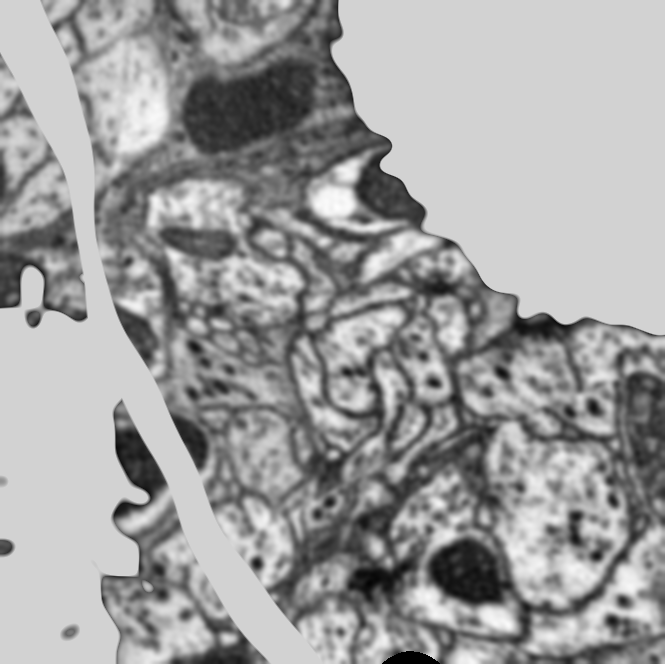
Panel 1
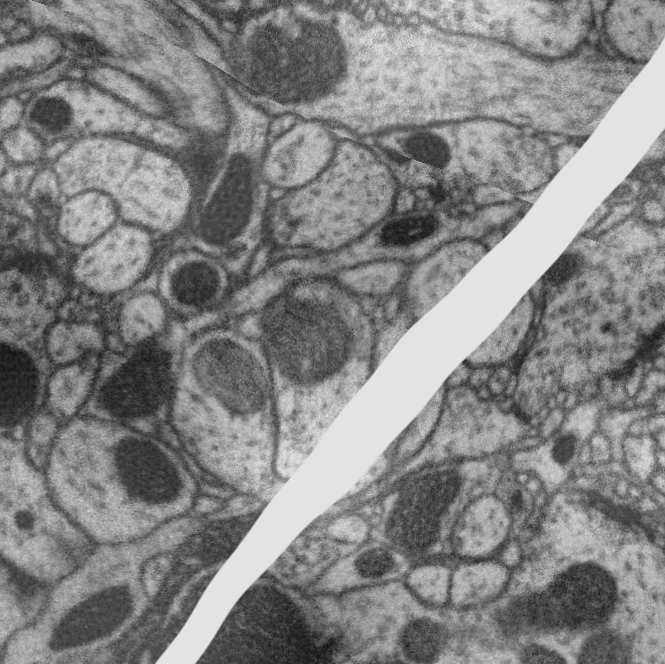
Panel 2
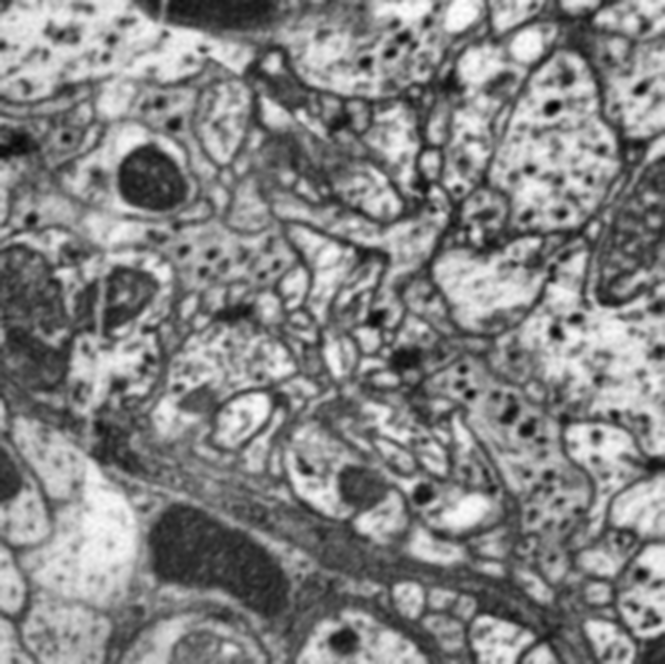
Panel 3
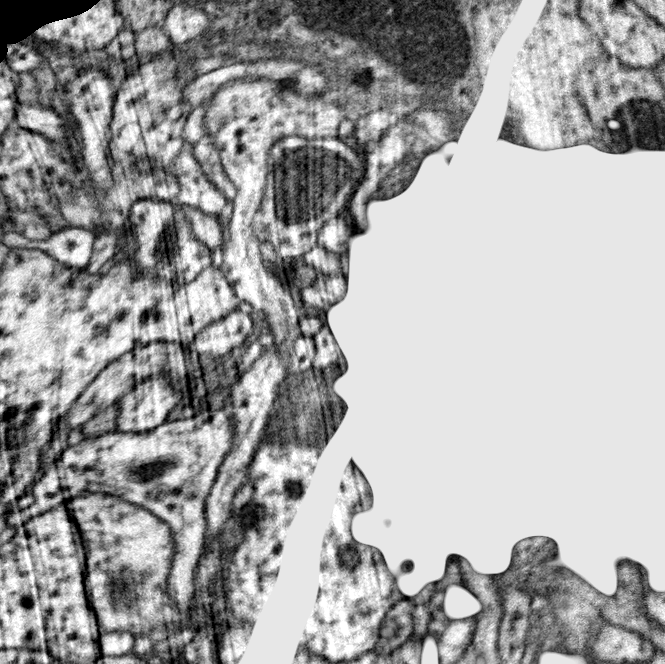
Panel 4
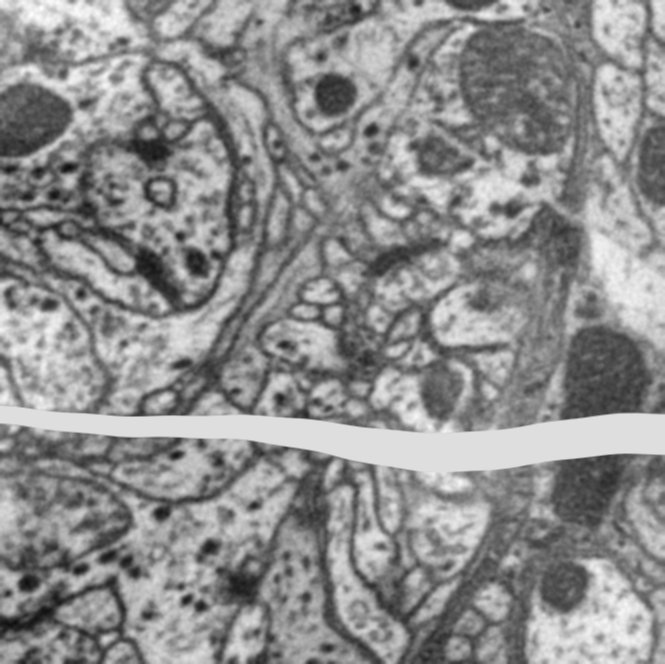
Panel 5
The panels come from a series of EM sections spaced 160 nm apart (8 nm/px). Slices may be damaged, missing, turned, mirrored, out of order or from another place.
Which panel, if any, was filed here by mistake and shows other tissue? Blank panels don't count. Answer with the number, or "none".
2

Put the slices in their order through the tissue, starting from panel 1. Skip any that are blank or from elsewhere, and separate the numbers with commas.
1, 3, 5, 4

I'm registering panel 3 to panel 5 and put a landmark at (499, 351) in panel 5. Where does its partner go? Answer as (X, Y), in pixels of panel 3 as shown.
(236, 472)

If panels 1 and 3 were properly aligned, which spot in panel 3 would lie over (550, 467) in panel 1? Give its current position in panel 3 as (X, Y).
(536, 202)

